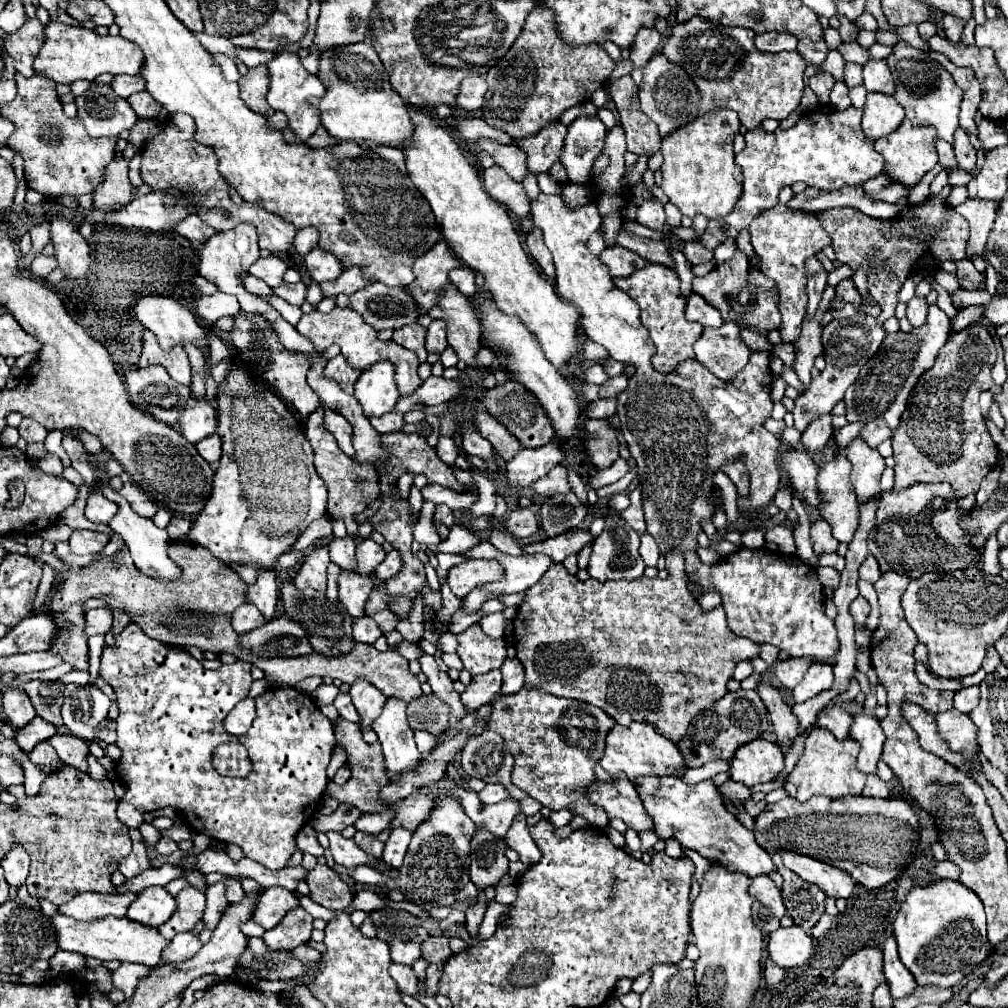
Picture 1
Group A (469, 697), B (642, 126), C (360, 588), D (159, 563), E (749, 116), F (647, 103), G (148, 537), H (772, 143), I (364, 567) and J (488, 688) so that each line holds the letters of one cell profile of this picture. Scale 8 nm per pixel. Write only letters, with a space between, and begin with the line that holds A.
A J
B
C
D G
E
F
H
I

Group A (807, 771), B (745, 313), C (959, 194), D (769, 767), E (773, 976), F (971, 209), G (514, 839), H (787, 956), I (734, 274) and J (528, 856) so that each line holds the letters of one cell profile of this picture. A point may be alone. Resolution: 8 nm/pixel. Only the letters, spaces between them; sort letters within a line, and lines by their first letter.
A
B I
C
D
E
F
G J
H

